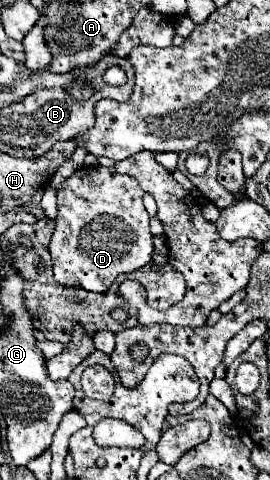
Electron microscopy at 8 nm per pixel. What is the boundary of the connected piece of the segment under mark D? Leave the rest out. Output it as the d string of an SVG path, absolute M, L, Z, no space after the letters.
M81 167L57 189L57 217L55 231L49 243L49 253L53 257L55 281L61 285L75 285L87 291L107 291L111 283L121 273L131 273L151 261L153 255L153 235L149 231L149 215L143 205L145 191L141 185L129 177L119 175L113 167Z

